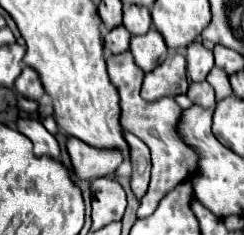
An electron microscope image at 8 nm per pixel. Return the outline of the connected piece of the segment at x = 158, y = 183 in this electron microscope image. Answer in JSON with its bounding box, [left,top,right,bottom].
[106,51,198,217]

